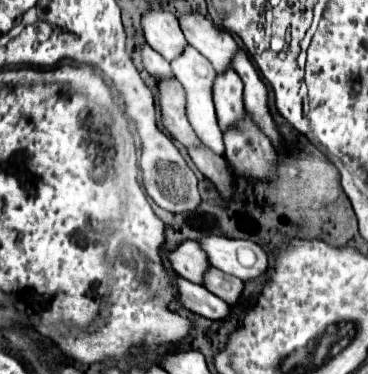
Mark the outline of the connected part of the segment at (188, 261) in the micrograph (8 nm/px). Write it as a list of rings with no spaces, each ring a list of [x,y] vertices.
[[[186,240],[176,250],[172,250],[168,260],[176,274],[180,274],[182,278],[186,278],[194,284],[202,284],[204,270],[208,270],[208,266],[212,266],[208,262],[208,256],[204,254],[204,250],[200,250],[200,242],[192,242],[192,240]]]

